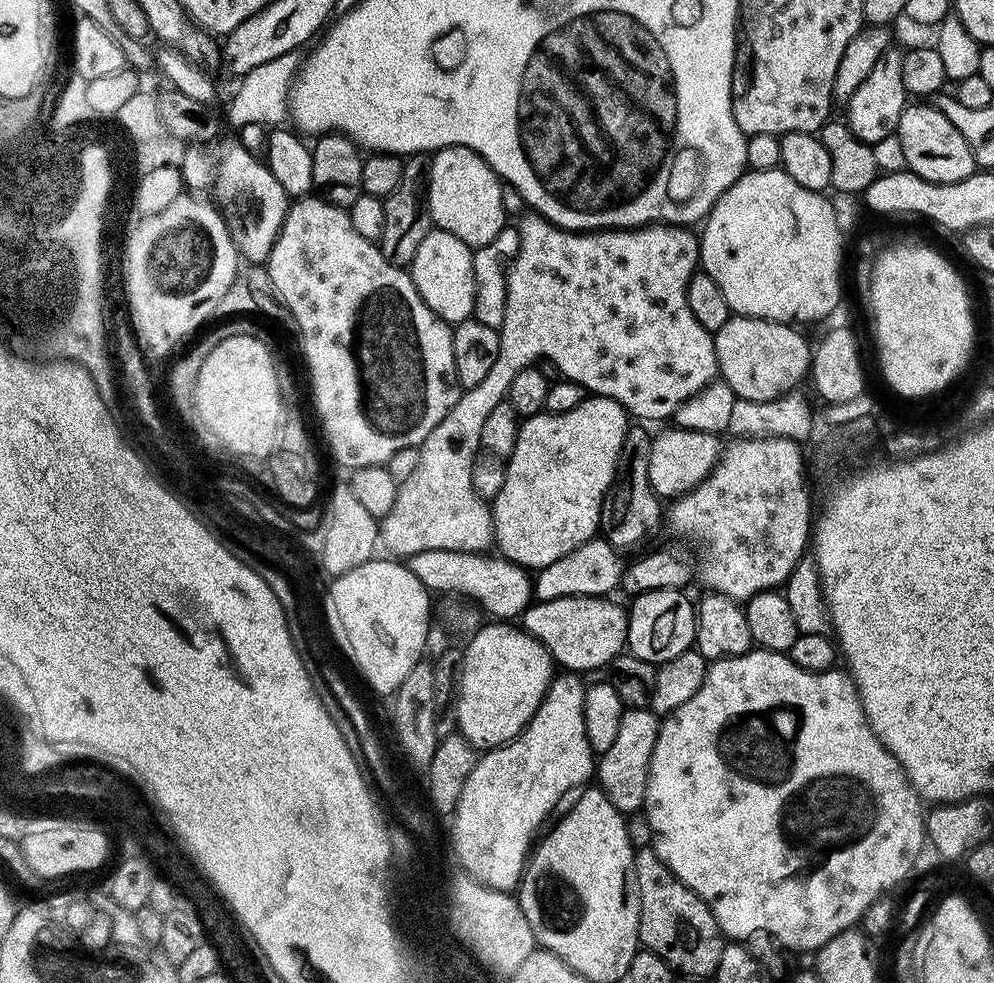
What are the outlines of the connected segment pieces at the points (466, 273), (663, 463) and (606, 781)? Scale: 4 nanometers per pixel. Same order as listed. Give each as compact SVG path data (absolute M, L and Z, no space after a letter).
M431 231L421 238L412 256L410 275L428 309L445 324L455 326L473 315L476 298L476 280L472 270L474 252L452 233Z
M669 426L665 432L655 433L652 436L650 446L650 486L656 495L661 498L675 498L684 496L687 492L693 492L714 470L714 466L720 461L722 451L721 437L714 432L699 432L689 428Z
M625 707L622 723L618 726L618 735L610 750L606 750L598 760L599 787L608 795L610 802L621 814L636 814L643 809L644 796L648 790L648 771L658 742L662 720L651 707Z

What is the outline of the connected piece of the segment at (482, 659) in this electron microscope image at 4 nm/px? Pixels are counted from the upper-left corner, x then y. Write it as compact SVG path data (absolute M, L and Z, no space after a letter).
M488 622L471 633L464 652L464 669L460 672L460 697L456 700L459 735L466 737L473 748L491 750L519 736L532 720L554 679L554 661L547 650L527 632L508 622Z

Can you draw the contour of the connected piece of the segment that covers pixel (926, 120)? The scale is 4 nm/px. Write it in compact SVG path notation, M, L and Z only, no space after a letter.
M907 105L900 115L896 135L901 140L903 156L909 171L926 181L933 181L935 184L953 184L966 180L977 171L977 162L965 137L933 105Z

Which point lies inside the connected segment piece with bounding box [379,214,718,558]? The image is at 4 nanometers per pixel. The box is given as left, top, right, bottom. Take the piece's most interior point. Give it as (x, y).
(609, 309)

